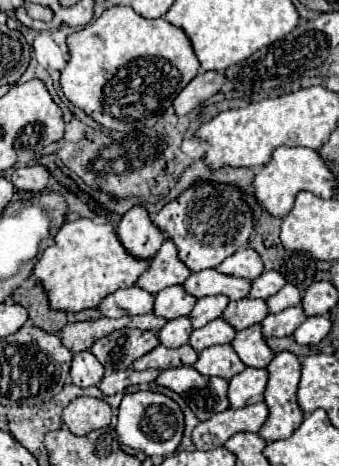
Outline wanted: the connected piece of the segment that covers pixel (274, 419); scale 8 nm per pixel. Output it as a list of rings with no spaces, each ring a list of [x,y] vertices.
[[[282,351],[270,361],[266,371],[268,371],[268,385],[264,391],[264,403],[268,407],[268,419],[260,427],[258,435],[262,439],[266,439],[268,443],[272,443],[278,439],[288,439],[300,427],[300,423],[304,419],[304,413],[300,411],[300,407],[296,403],[296,389],[298,389],[298,381],[300,381],[300,361],[296,355]]]

